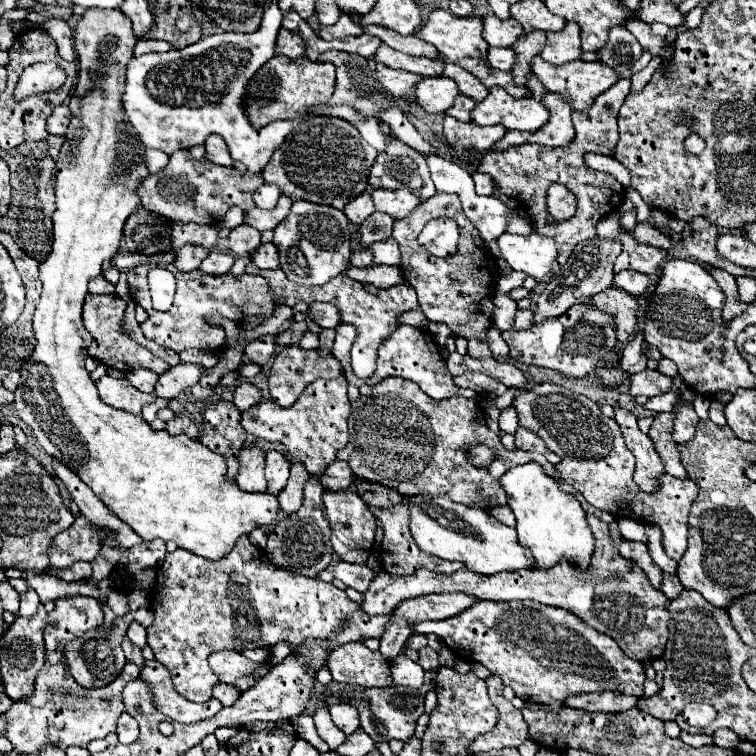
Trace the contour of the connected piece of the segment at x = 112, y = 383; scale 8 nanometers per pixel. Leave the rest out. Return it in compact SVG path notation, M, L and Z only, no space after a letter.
M108 374L96 380L96 388L104 404L118 408L118 410L132 412L132 414L140 414L146 404L152 404L158 398L154 392L150 394L140 392L126 378L112 378Z

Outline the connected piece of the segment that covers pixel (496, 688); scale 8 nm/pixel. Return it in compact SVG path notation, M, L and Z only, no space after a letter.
M490 676L486 680L488 684L488 692L490 692L490 700L492 704L498 708L500 718L498 724L492 732L486 732L482 736L478 736L472 744L470 744L470 752L486 752L492 748L506 748L506 746L520 746L526 738L528 738L528 726L524 724L522 712L516 710L512 706L512 702L508 702L502 696L504 684L498 676Z

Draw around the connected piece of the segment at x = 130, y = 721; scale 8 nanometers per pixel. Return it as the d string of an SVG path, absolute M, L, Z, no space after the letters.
M124 712L118 718L118 730L116 730L116 734L118 734L118 740L122 744L132 744L138 738L138 724L136 724L136 720L130 714Z

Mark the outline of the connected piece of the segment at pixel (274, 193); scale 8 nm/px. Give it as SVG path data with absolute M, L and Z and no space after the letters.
M262 184L256 192L254 192L254 202L258 208L274 208L276 202L280 198L280 190L272 184Z

